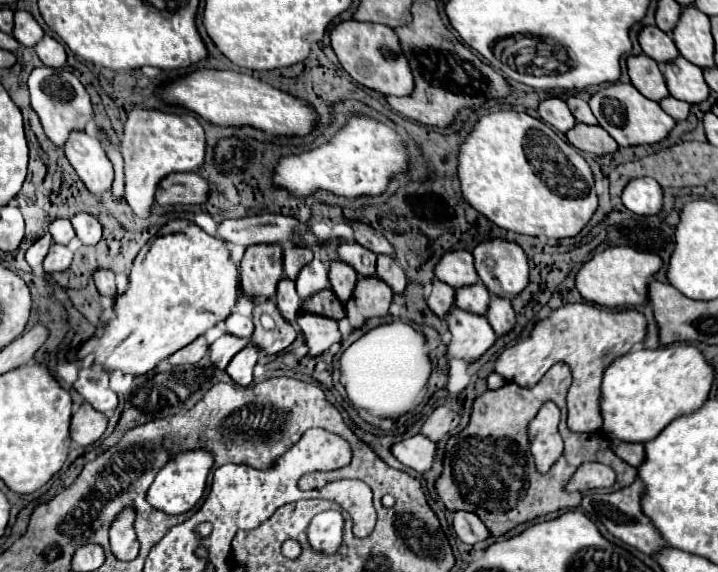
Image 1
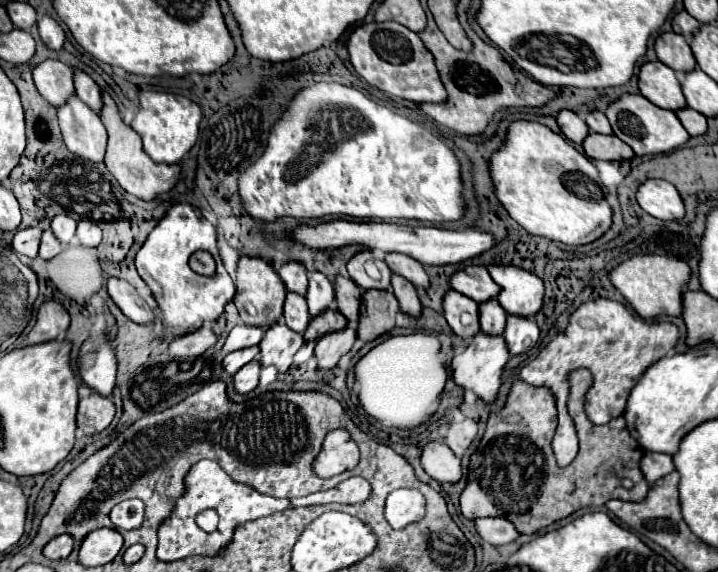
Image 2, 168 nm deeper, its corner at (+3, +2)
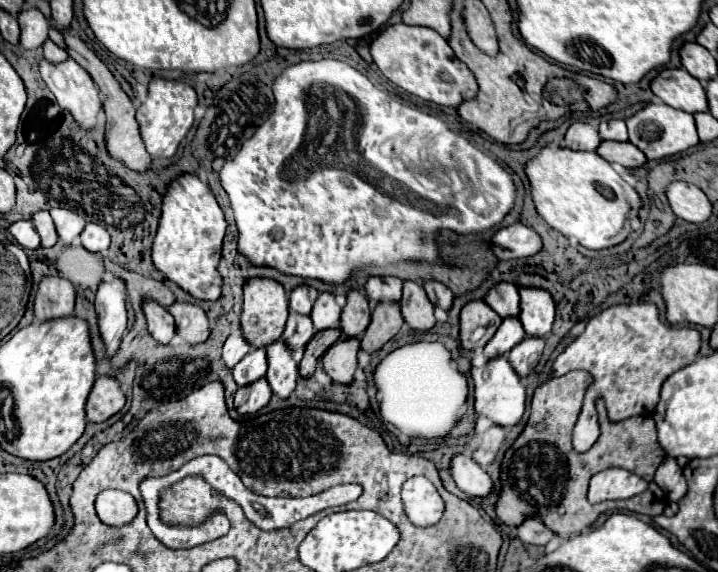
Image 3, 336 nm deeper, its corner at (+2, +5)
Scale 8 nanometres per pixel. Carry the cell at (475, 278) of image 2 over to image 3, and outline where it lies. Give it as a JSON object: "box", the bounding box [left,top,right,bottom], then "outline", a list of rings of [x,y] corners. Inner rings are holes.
{"box":[485,284,521,318],"outline":[[[497,284],[485,298],[485,302],[501,316],[501,318],[509,318],[509,316],[519,316],[521,308],[519,308],[519,292],[517,286],[513,284]]]}

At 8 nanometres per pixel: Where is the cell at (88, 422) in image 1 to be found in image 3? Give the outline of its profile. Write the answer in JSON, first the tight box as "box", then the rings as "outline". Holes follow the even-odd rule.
{"box":[87,376,125,422],"outline":[[[99,376],[89,400],[87,400],[87,420],[105,422],[125,406],[125,394],[115,376]]]}

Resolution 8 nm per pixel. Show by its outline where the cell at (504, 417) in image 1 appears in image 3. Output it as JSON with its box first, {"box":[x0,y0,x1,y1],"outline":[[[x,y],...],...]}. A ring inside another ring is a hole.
{"box":[495,370,667,538],"outline":[[[577,370],[577,372],[569,372],[561,378],[553,378],[549,382],[545,382],[541,388],[535,390],[533,402],[531,402],[531,420],[527,424],[527,428],[521,432],[521,436],[515,440],[515,444],[507,450],[505,458],[503,458],[503,472],[501,472],[501,498],[495,506],[499,518],[507,524],[507,526],[519,526],[523,524],[527,518],[539,518],[547,528],[551,528],[553,532],[557,532],[561,538],[571,538],[577,536],[581,532],[585,532],[593,522],[597,522],[597,518],[603,512],[609,510],[631,510],[631,512],[639,512],[639,514],[651,514],[651,516],[659,516],[663,514],[667,496],[665,492],[655,484],[653,474],[659,468],[659,464],[665,458],[665,450],[661,448],[659,440],[657,440],[657,426],[655,420],[651,416],[635,416],[623,422],[611,422],[607,418],[607,410],[601,406],[599,408],[599,416],[601,416],[601,438],[597,440],[597,444],[587,450],[587,452],[577,452],[571,446],[571,434],[573,434],[573,426],[577,422],[577,416],[581,412],[583,406],[583,396],[587,392],[587,388],[593,384],[593,376],[589,372]],[[607,468],[625,468],[641,478],[647,480],[647,490],[631,500],[619,500],[619,502],[601,502],[601,504],[591,504],[587,500],[587,490],[589,490],[589,480],[593,474],[597,474],[599,470],[607,470]]]}

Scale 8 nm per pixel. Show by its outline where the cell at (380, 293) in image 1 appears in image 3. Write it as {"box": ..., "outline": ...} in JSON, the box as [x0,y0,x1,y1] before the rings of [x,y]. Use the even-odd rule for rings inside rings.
{"box":[361,304,403,354],"outline":[[[379,304],[371,316],[371,324],[361,338],[361,350],[373,354],[381,350],[403,326],[403,316],[397,304]]]}

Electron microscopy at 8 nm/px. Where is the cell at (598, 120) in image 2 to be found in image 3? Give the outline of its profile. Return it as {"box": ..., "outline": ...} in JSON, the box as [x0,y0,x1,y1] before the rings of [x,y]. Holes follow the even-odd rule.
{"box":[599,120,629,142],"outline":[[[609,120],[609,122],[603,122],[603,124],[599,126],[599,134],[601,134],[601,140],[629,142],[627,126],[625,126],[623,120]]]}

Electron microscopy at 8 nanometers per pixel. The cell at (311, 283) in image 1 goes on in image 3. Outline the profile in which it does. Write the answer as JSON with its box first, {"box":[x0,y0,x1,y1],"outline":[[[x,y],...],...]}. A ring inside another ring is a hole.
{"box":[311,292,341,330],"outline":[[[329,292],[319,294],[319,298],[315,300],[315,306],[313,306],[313,312],[311,312],[315,330],[339,328],[339,316],[341,316],[341,308],[335,302],[333,294],[329,294]]]}

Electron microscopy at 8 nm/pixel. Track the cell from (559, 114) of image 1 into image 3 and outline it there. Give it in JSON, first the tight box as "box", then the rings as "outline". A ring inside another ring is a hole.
{"box":[565,122,599,150],"outline":[[[585,122],[571,124],[565,134],[565,148],[569,150],[597,150],[599,144],[599,132]]]}

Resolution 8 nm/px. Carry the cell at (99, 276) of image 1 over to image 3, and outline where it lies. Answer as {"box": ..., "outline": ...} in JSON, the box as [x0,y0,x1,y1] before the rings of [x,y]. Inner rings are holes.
{"box":[143,302,175,344],"outline":[[[145,302],[143,312],[147,316],[149,332],[159,344],[169,344],[175,336],[175,320],[173,316],[159,304],[155,302]]]}

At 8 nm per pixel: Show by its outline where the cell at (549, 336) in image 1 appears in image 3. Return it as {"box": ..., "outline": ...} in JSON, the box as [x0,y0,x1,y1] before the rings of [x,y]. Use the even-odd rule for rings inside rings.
{"box":[553,304,701,420],"outline":[[[619,304],[603,310],[601,314],[593,316],[585,328],[585,332],[569,344],[563,354],[557,356],[553,362],[553,374],[563,376],[571,370],[587,370],[595,376],[595,384],[589,388],[589,394],[597,394],[599,400],[605,402],[611,420],[625,420],[631,416],[645,416],[655,410],[661,394],[663,382],[677,372],[693,364],[699,358],[701,348],[701,334],[687,326],[673,326],[661,318],[661,310],[655,304]]]}

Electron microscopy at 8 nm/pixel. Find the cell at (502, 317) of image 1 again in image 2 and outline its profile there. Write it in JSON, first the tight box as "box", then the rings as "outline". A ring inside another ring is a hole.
{"box":[502,313,540,355],"outline":[[[508,313],[506,315],[506,327],[504,327],[502,335],[506,339],[508,351],[512,355],[518,355],[518,353],[524,353],[524,351],[532,349],[538,343],[540,329],[532,319]]]}

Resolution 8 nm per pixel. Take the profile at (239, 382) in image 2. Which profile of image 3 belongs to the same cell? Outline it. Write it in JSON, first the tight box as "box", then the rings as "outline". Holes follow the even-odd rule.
{"box":[235,380,271,414],"outline":[[[257,380],[257,384],[249,384],[249,388],[239,388],[235,394],[235,410],[239,414],[255,414],[271,400],[271,386],[267,380]]]}

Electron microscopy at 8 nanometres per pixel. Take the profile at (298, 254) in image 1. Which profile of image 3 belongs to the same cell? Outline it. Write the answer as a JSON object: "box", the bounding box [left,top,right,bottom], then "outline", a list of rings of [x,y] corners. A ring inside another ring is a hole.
{"box":[289,286,317,314],"outline":[[[299,286],[291,292],[291,298],[289,298],[289,308],[291,312],[297,312],[297,314],[311,314],[311,308],[313,308],[313,302],[317,298],[317,290],[311,288],[311,286]]]}

